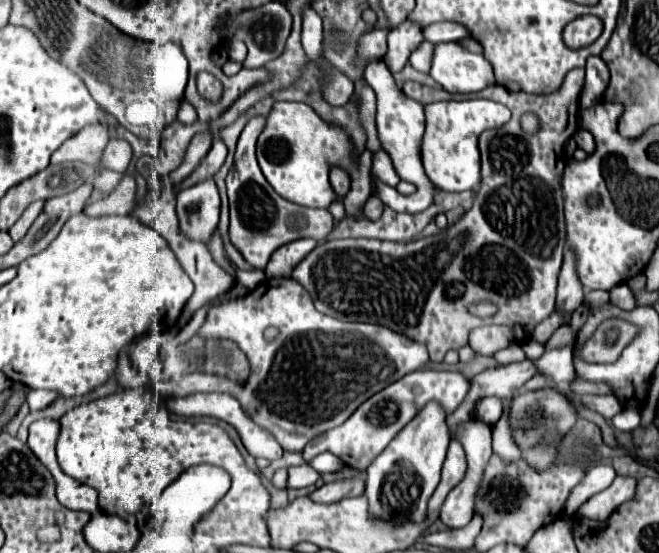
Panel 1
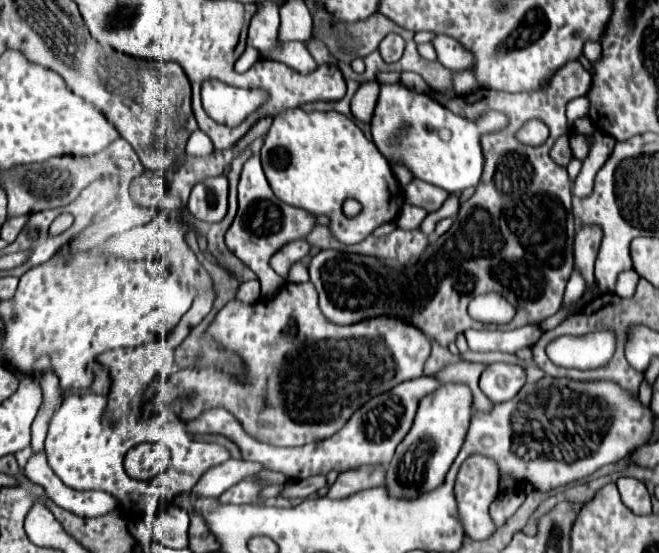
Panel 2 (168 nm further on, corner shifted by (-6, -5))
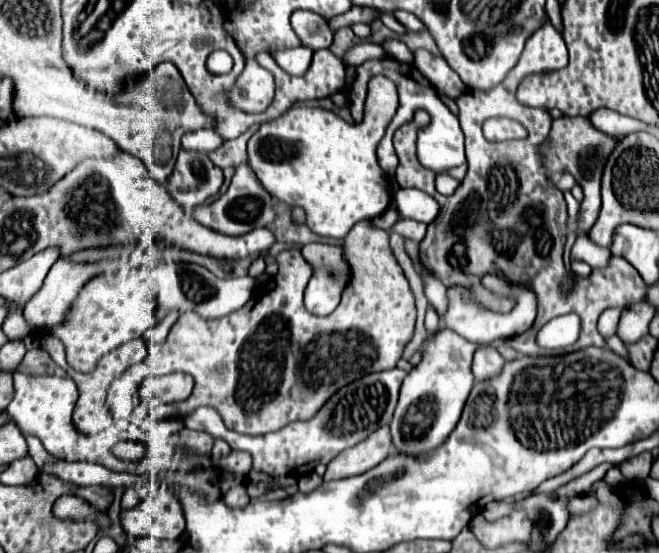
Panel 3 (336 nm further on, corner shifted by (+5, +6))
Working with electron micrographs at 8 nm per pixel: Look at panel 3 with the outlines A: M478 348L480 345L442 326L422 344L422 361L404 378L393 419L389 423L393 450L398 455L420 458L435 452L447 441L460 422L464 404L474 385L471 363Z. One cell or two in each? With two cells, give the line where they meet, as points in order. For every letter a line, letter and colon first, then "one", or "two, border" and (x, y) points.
A: one

